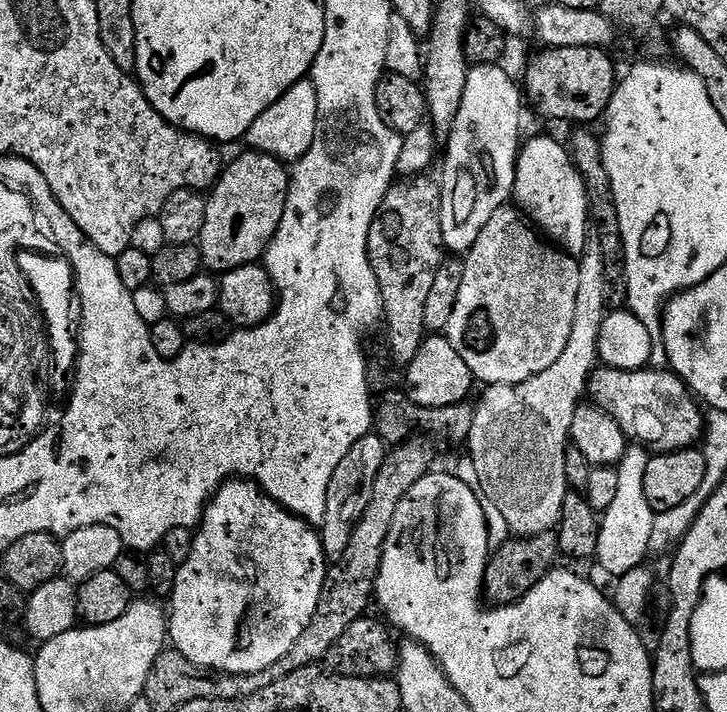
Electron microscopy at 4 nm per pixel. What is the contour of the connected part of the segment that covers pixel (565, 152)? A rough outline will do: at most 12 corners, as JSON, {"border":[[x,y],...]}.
{"border":[[548,136],[516,157],[515,203],[579,257],[588,195],[571,151]]}

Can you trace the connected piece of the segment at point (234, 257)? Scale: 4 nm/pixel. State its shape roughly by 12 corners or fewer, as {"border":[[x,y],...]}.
{"border":[[245,151],[207,197],[198,247],[212,274],[263,261],[289,169]]}

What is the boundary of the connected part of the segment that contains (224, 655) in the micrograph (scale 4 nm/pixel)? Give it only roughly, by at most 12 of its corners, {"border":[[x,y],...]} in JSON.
{"border":[[251,480],[209,499],[171,647],[232,676],[302,638],[330,562]]}

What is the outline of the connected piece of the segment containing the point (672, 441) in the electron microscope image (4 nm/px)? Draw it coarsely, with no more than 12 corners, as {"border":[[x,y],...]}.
{"border":[[600,366],[591,403],[656,454],[701,443],[705,413],[675,372]]}

